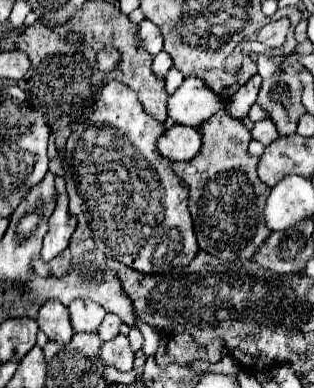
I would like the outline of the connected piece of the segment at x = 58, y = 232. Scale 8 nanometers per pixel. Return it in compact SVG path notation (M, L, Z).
M55 176L57 185L57 207L49 219L49 231L43 239L43 251L41 257L43 261L51 261L57 257L61 251L67 249L69 239L77 227L77 217L69 213L67 209L67 193L65 193L65 181L60 176Z

